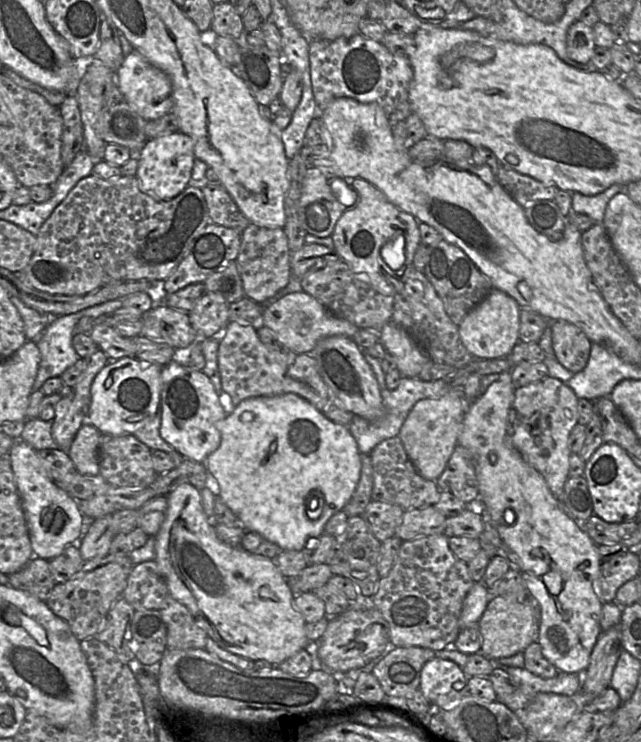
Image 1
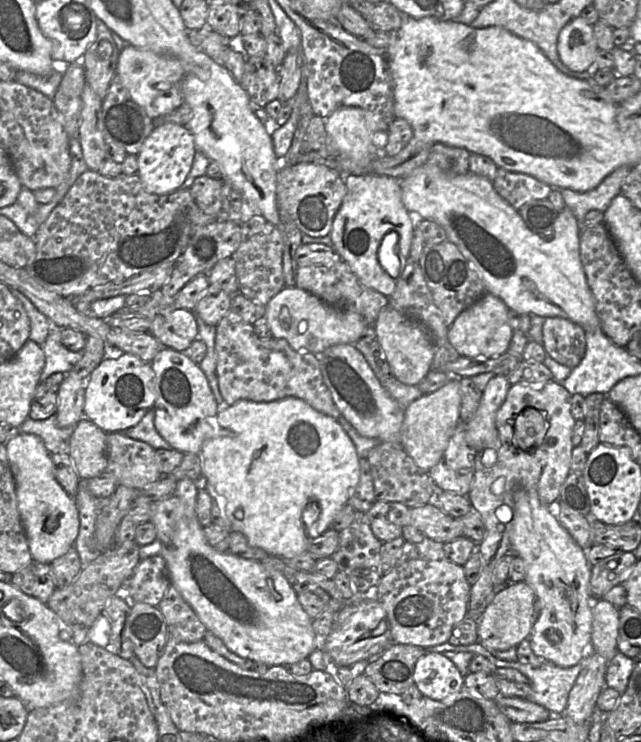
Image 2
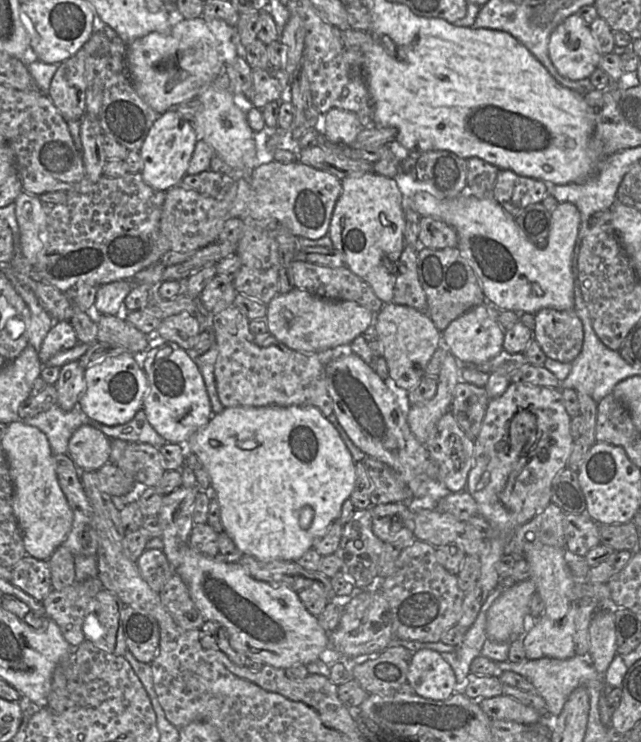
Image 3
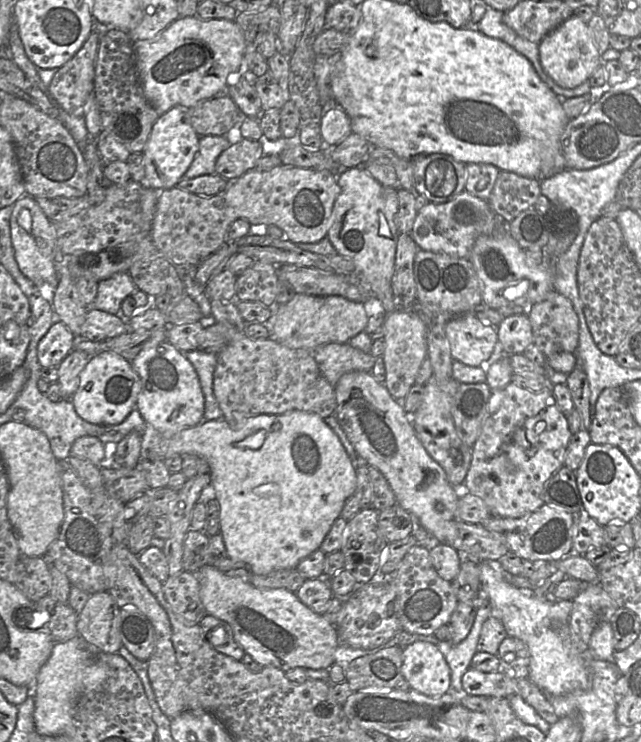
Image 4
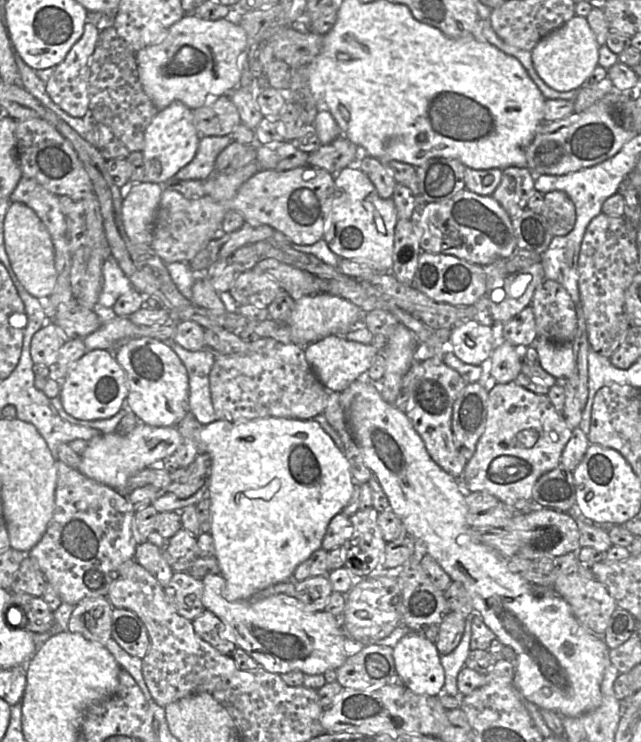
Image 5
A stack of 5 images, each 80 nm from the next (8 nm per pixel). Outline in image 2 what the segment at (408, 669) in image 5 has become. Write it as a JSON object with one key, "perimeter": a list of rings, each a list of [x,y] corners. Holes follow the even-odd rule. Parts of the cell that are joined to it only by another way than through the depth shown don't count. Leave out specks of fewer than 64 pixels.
{"perimeter":[[[429,652],[416,661],[413,680],[423,696],[441,701],[458,693],[464,687],[465,678],[442,653]]]}

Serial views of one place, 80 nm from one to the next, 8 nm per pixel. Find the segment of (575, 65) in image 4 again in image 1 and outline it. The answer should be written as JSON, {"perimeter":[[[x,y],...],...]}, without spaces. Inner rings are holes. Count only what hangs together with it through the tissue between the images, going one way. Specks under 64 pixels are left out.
{"perimeter":[[[581,19],[573,23],[567,32],[567,54],[575,62],[590,62],[596,47],[593,27]]]}

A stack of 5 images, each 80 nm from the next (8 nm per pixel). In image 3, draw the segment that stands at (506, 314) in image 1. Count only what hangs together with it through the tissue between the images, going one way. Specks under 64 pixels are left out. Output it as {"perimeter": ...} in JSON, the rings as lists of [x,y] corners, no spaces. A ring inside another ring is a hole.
{"perimeter":[[[485,301],[468,310],[442,332],[442,345],[462,365],[478,365],[484,363],[503,350],[505,330],[497,321],[497,310],[492,304]]]}

